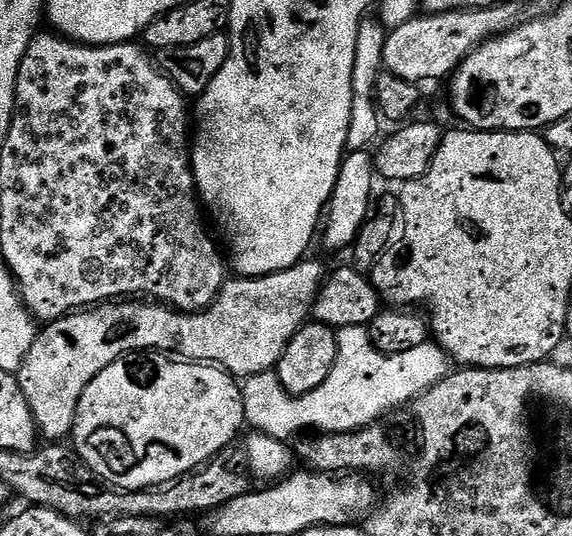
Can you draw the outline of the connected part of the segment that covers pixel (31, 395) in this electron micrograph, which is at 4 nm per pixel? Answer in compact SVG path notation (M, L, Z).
M311 257L304 258L297 265L293 265L284 271L277 273L269 273L268 275L253 275L250 277L231 277L224 282L223 287L219 291L214 301L209 304L203 311L177 311L173 307L166 306L158 301L112 301L109 303L100 303L96 306L78 311L72 311L70 315L63 315L59 319L54 319L52 323L46 324L36 334L33 345L29 349L29 353L25 353L23 363L20 365L17 378L19 388L25 397L25 401L29 405L29 409L35 418L35 426L38 434L43 435L47 441L63 441L63 439L72 434L75 430L75 414L77 413L77 405L81 401L81 397L85 393L85 389L89 385L89 381L93 381L93 377L97 377L97 373L101 373L101 369L105 369L109 365L113 365L113 361L117 361L122 355L130 355L132 353L170 353L172 356L178 357L183 361L194 361L196 363L210 363L214 366L221 367L229 374L236 377L246 377L256 375L262 371L269 371L279 366L279 359L285 353L285 349L289 345L289 341L293 341L295 334L303 328L304 325L312 318L315 310L315 298L319 296L319 291L323 288L325 278L325 270L319 263L314 263Z

